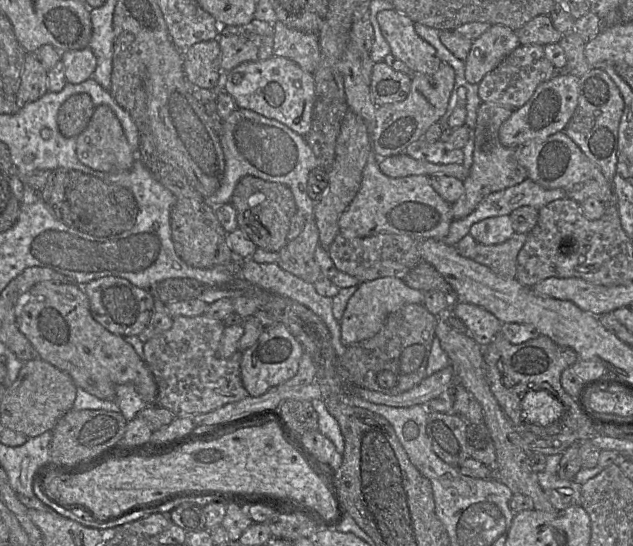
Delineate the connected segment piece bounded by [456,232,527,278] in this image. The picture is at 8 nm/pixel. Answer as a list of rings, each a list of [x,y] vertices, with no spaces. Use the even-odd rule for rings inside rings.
[[[515,232],[501,244],[485,245],[471,235],[466,235],[457,243],[456,248],[462,256],[489,267],[497,274],[516,278],[517,256],[526,239],[527,234]]]

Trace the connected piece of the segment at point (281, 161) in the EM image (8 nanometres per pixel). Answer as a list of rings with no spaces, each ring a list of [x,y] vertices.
[[[236,107],[230,116],[222,121],[220,141],[225,157],[225,174],[218,190],[213,195],[205,197],[208,205],[216,208],[230,203],[238,182],[244,176],[255,176],[266,181],[279,182],[287,185],[294,195],[297,212],[303,214],[306,221],[313,220],[315,202],[308,195],[307,183],[310,171],[319,167],[319,161],[304,136],[297,134],[285,124],[275,119],[267,118],[250,109]]]

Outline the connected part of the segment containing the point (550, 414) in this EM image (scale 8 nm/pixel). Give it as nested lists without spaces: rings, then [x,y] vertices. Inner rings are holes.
[[[528,391],[521,401],[522,418],[532,424],[548,427],[564,413],[564,406],[550,391]]]

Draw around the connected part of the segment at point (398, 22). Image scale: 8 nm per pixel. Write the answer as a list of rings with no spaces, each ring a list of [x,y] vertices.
[[[388,9],[377,14],[377,21],[396,59],[416,73],[437,71],[442,61],[436,49],[417,34],[413,20],[396,9]]]

